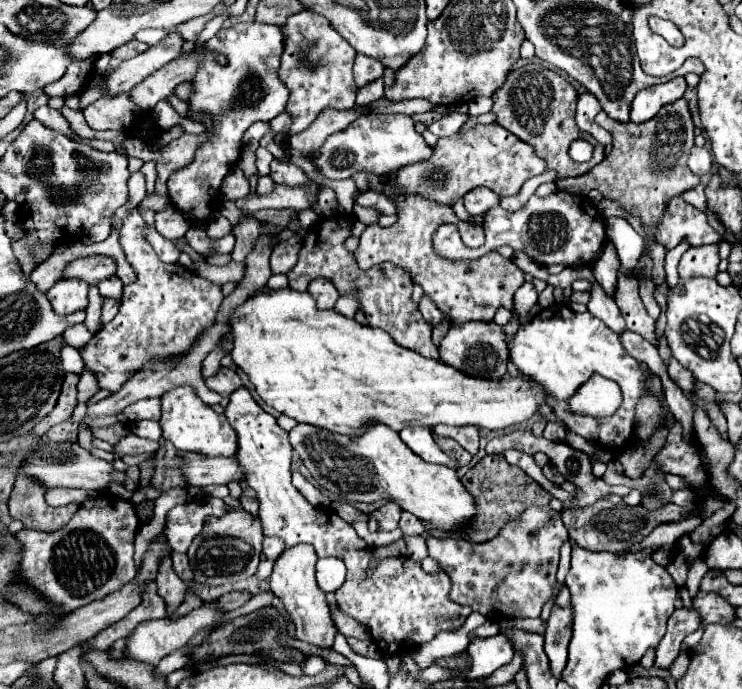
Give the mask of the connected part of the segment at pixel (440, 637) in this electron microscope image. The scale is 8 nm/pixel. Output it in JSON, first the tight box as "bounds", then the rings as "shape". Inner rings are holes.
{"bounds":[410,613,486,669],"shape":[[[470,613],[466,623],[452,631],[452,633],[438,633],[432,641],[424,643],[422,647],[418,647],[416,651],[412,651],[410,655],[414,657],[414,661],[418,663],[420,669],[428,667],[432,661],[436,659],[442,659],[442,657],[450,657],[454,653],[460,653],[460,651],[466,651],[468,649],[468,633],[474,631],[476,627],[480,627],[482,623],[486,621],[484,615],[480,613]]]}

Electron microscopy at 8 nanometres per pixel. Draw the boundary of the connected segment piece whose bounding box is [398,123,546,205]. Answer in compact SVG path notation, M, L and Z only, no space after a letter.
M492 123L476 125L462 137L442 137L436 143L434 155L430 159L398 171L398 183L406 187L406 193L424 193L428 199L452 205L458 197L480 185L496 191L500 197L516 195L522 189L524 181L544 171L544 159L540 159L528 143L508 133L498 123Z

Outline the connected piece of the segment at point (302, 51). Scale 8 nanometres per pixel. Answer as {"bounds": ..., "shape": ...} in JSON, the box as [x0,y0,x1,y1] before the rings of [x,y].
{"bounds":[280,9,356,136],"shape":[[[304,9],[292,15],[284,25],[284,53],[280,65],[280,79],[290,89],[290,101],[286,111],[292,115],[289,136],[304,131],[326,107],[352,109],[356,99],[356,83],[352,77],[352,63],[356,51],[344,41],[332,25],[318,13]]]}

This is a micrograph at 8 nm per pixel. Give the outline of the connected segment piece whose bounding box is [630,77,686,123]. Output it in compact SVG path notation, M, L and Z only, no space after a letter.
M674 77L666 83L650 85L648 89L640 89L640 93L636 93L636 97L632 101L630 121L644 123L644 121L652 119L660 111L662 105L680 99L684 89L686 89L684 77Z

